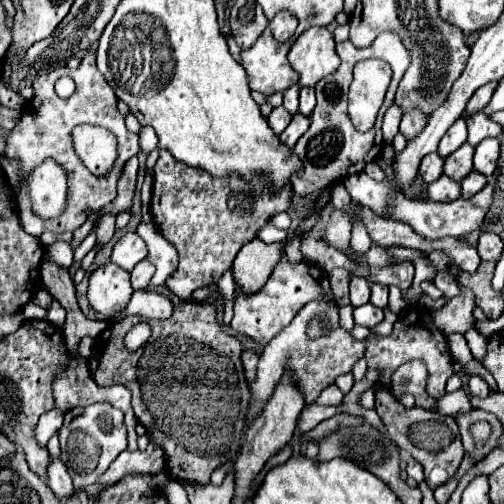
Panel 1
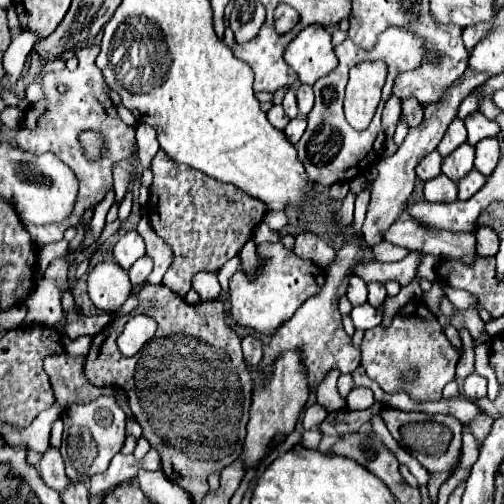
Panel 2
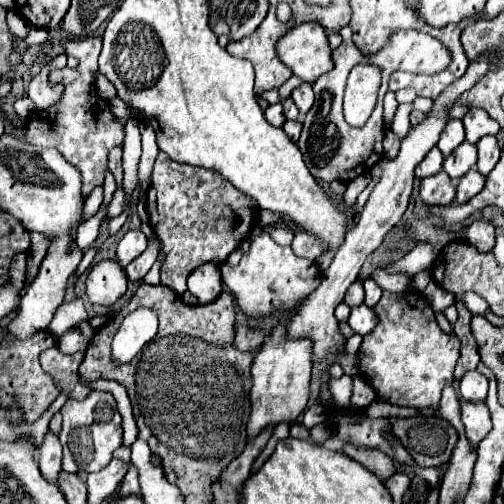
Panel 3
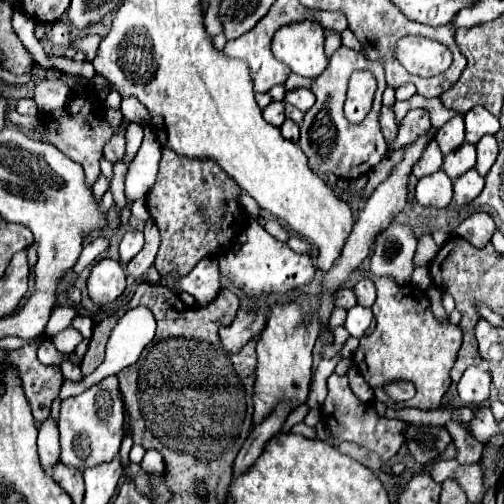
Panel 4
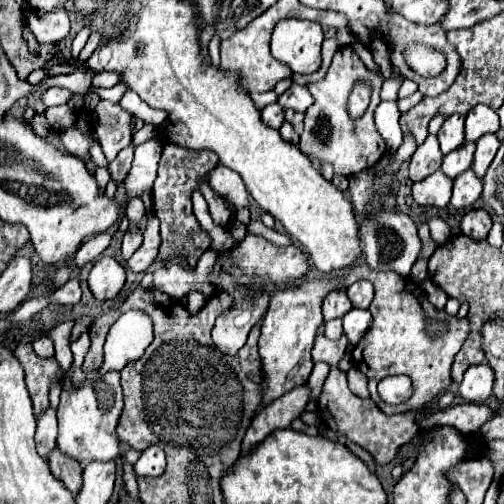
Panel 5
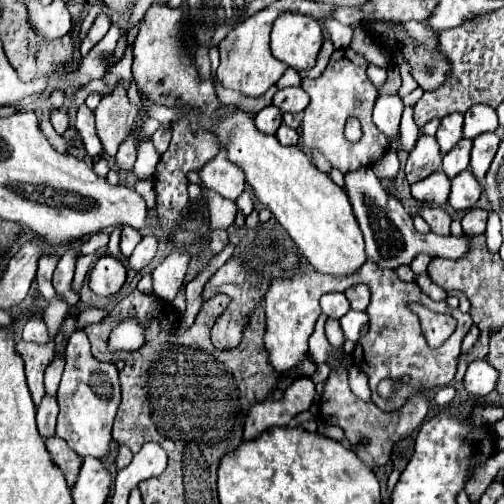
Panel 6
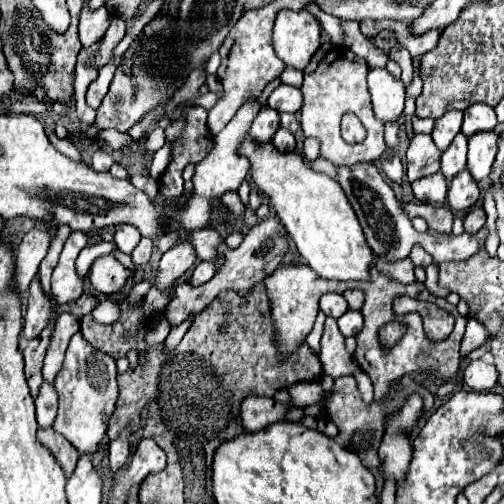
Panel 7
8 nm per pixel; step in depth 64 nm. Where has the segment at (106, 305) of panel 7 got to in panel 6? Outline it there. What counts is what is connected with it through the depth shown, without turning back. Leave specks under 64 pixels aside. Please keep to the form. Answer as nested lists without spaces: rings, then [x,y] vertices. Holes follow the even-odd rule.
[[[98,308],[82,310],[82,312],[78,314],[78,318],[76,318],[76,328],[78,328],[78,330],[82,330],[82,328],[86,328],[86,326],[88,326],[88,324],[92,324],[92,322],[102,320],[104,316],[106,316],[106,312],[104,312],[104,310],[98,310]]]

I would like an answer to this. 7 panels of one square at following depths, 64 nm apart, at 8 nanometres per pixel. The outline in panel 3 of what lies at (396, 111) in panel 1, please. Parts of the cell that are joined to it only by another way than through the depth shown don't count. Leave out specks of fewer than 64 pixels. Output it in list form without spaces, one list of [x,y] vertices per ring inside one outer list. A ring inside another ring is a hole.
[[[388,92],[388,94],[386,94],[386,98],[384,98],[384,122],[386,122],[386,126],[388,126],[388,128],[392,126],[392,120],[394,120],[396,110],[398,110],[396,96],[394,96],[392,92]]]

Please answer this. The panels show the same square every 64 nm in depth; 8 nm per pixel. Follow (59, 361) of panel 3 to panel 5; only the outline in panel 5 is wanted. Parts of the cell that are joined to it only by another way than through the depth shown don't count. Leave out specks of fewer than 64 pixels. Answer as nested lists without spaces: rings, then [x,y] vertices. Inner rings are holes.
[[[38,338],[34,344],[34,352],[40,356],[40,358],[50,358],[50,356],[54,356],[54,344],[52,344],[52,340],[50,338]]]

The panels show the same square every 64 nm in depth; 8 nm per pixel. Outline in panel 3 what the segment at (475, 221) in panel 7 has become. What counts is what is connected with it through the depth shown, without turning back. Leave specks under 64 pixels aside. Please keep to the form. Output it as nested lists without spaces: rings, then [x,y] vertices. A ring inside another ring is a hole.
[[[476,220],[466,230],[466,240],[480,252],[490,252],[496,244],[496,230],[488,220]]]

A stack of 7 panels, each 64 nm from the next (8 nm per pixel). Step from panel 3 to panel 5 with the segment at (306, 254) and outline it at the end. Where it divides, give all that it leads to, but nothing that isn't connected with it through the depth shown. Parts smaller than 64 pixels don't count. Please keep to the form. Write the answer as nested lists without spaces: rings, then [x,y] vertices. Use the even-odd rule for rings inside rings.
[[[264,230],[264,236],[274,242],[276,246],[290,246],[292,238],[286,232],[274,232],[274,230]]]

